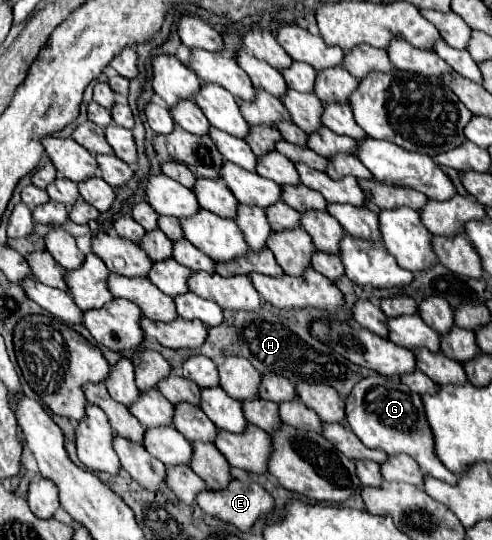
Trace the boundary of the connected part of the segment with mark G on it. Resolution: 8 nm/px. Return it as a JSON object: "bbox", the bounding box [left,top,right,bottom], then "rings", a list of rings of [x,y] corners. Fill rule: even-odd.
{"bbox":[345,375,457,483],"rings":[[[373,375],[361,379],[345,401],[345,419],[351,431],[373,449],[383,449],[387,455],[407,453],[411,455],[425,475],[441,479],[445,483],[455,483],[457,475],[453,475],[435,455],[433,451],[433,435],[429,423],[425,419],[423,403],[417,393],[413,393],[407,385],[399,381],[399,377],[383,377]]]}

